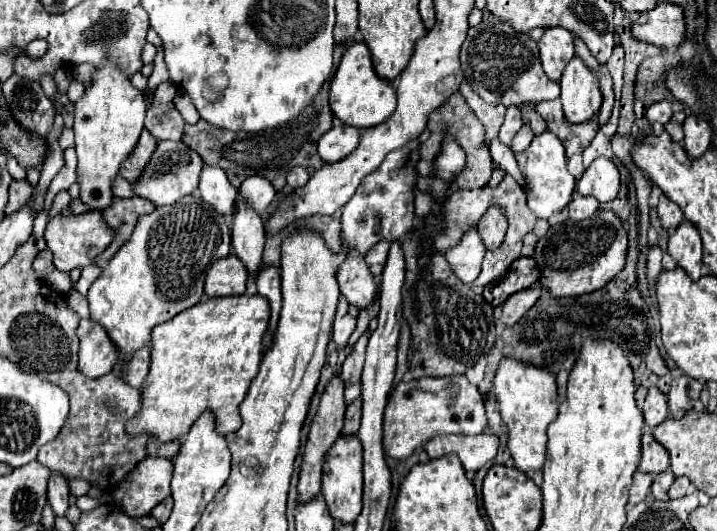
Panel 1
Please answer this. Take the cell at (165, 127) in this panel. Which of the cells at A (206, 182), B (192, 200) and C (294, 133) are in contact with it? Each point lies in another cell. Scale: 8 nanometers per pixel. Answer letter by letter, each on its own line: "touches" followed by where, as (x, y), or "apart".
A: apart
B: apart
C: touches (183, 131)

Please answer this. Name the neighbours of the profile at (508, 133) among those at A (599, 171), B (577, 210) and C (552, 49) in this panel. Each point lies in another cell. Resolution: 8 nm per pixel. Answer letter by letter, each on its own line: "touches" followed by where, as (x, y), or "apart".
A: apart
B: apart
C: apart

